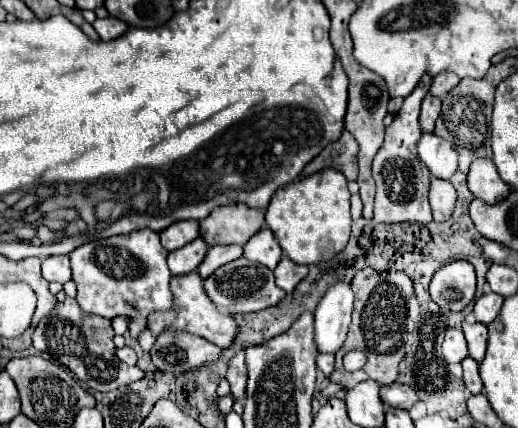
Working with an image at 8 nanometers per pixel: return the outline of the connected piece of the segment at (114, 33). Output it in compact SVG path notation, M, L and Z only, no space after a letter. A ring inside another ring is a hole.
M106 17L106 19L96 19L94 29L102 37L102 41L112 41L112 39L118 39L120 35L124 35L128 25L124 21L118 21L116 17Z

